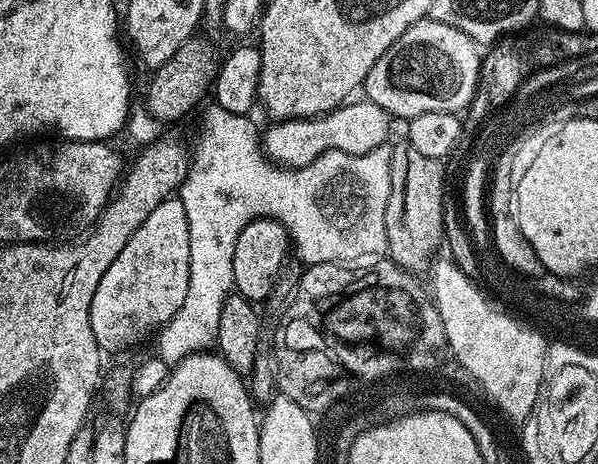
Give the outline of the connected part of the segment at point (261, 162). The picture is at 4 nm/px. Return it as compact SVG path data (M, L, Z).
M216 102L210 103L210 108L201 116L201 125L197 128L197 145L192 145L191 159L189 162L189 173L187 178L181 183L179 189L179 199L183 202L183 210L187 210L187 230L189 231L189 241L191 242L191 258L189 259L189 277L187 278L187 295L183 298L183 306L165 323L164 328L156 333L157 350L155 356L162 359L169 366L183 362L196 352L208 352L216 345L219 334L219 317L223 310L223 302L229 296L234 295L233 286L233 259L235 258L235 242L247 226L247 222L252 220L280 220L283 227L291 233L291 244L294 249L301 251L302 265L310 264L347 264L364 261L366 258L377 258L388 249L387 230L385 229L385 215L387 214L387 198L391 190L391 154L392 147L388 143L381 144L377 149L371 150L367 154L347 154L343 152L329 151L315 158L309 165L302 168L282 167L278 163L273 163L268 159L262 149L262 137L259 135L259 128L252 124L252 119L243 114L231 114L231 110L223 110Z

